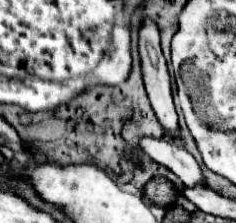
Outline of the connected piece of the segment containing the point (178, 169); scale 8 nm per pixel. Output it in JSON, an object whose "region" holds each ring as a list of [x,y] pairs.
{"region":[[[144,137],[138,143],[138,149],[142,149],[154,163],[168,167],[184,185],[190,187],[190,185],[204,183],[198,163],[186,149],[176,147],[174,143],[168,143],[168,141],[152,139],[152,137]]]}

